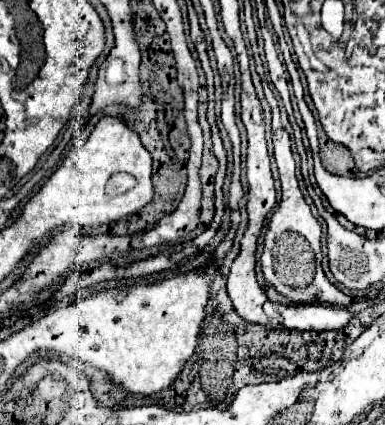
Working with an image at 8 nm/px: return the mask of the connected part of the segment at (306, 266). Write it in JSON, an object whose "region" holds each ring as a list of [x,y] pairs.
{"region":[[[263,85],[265,97],[273,107],[273,145],[275,145],[275,161],[279,167],[279,177],[281,177],[281,187],[283,187],[283,197],[279,209],[273,213],[269,227],[265,231],[265,251],[261,255],[261,269],[265,275],[265,281],[273,285],[281,295],[285,295],[293,305],[337,305],[337,307],[349,307],[353,303],[353,297],[345,295],[339,291],[329,279],[325,277],[321,269],[323,253],[321,253],[321,225],[313,217],[309,205],[303,199],[303,193],[297,185],[295,177],[295,161],[291,155],[291,145],[289,145],[289,133],[283,129],[281,119],[279,119],[279,105],[277,99],[273,97],[273,91],[269,85]]]}

